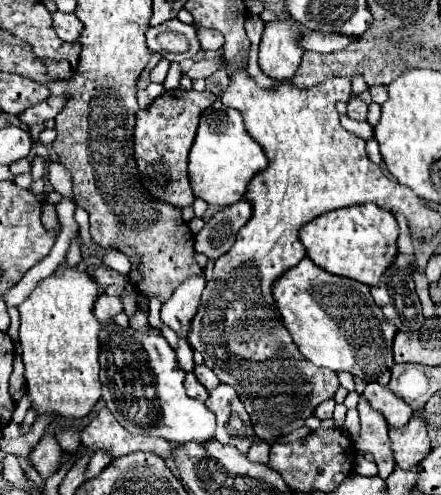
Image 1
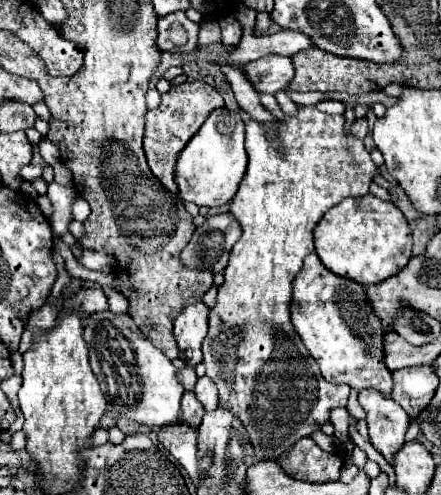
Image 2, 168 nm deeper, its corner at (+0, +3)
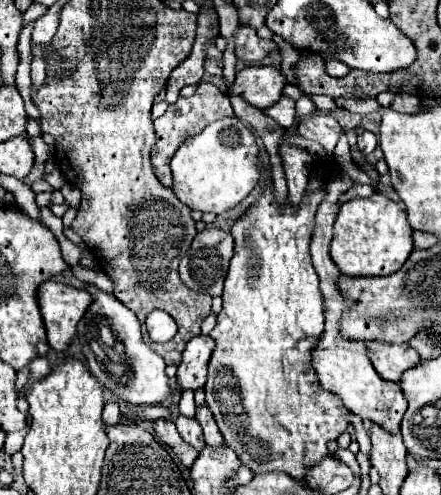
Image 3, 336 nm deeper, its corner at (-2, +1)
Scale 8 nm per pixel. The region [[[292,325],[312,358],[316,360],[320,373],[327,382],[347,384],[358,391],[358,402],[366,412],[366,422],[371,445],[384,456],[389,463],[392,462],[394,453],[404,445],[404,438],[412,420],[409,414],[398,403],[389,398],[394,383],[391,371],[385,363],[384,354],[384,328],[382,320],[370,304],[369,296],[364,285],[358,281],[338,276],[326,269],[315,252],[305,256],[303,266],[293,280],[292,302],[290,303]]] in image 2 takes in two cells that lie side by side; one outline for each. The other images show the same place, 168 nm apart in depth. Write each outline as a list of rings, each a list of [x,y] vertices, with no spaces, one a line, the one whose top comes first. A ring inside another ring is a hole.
[[[312,252],[305,256],[302,269],[293,280],[290,315],[294,329],[312,358],[316,360],[320,373],[327,382],[347,384],[358,392],[366,388],[374,388],[383,392],[384,396],[390,396],[394,383],[391,371],[385,363],[385,331],[382,327],[382,320],[370,304],[364,285],[326,269],[317,254]]]
[[[374,388],[359,391],[358,402],[366,412],[371,445],[391,463],[394,453],[404,445],[411,417],[392,398]]]

